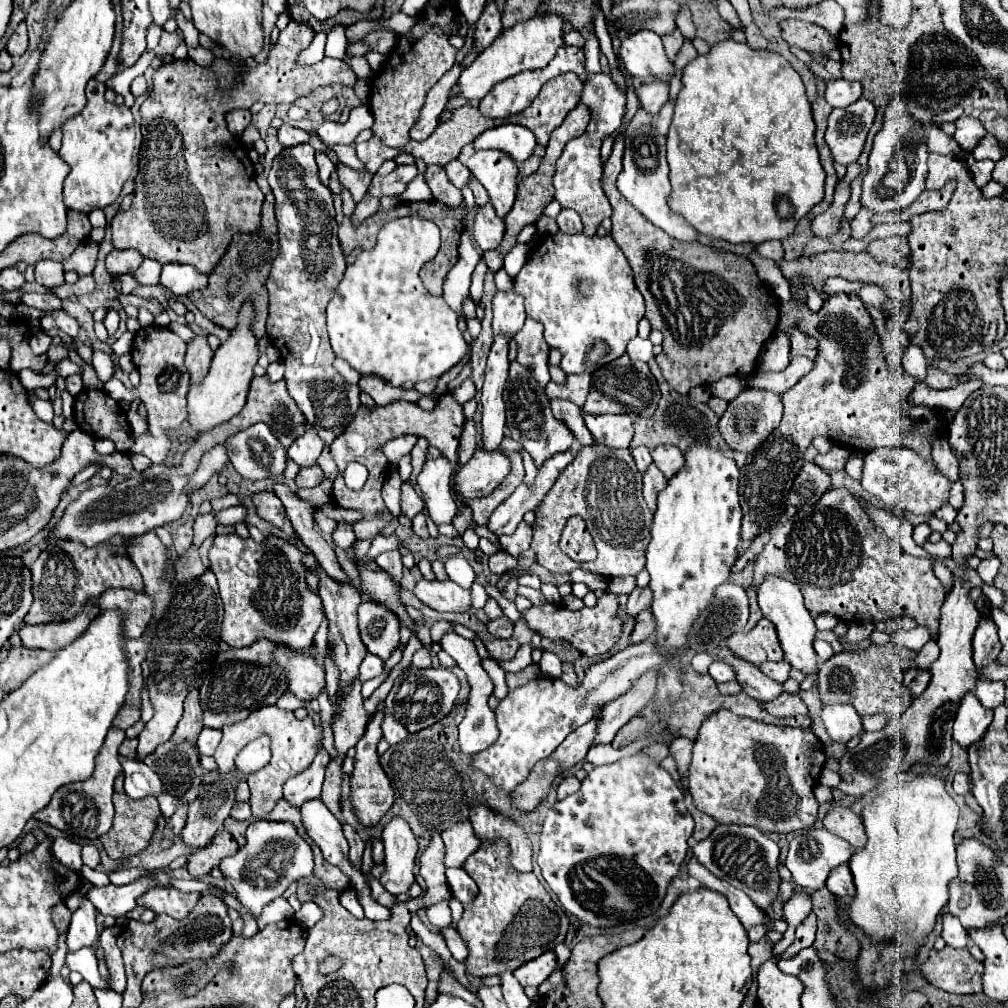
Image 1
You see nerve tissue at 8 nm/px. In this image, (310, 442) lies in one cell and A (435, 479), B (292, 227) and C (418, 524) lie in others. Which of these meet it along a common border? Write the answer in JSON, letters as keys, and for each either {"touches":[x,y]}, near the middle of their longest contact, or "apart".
{"A":"apart","B":{"touches":[316,432]},"C":"apart"}

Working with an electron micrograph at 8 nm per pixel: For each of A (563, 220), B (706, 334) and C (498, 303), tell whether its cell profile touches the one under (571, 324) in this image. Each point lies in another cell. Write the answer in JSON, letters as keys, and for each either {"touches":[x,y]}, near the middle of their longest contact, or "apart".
{"A":{"touches":[570,233]},"B":{"touches":[632,272]},"C":{"touches":[523,300]}}

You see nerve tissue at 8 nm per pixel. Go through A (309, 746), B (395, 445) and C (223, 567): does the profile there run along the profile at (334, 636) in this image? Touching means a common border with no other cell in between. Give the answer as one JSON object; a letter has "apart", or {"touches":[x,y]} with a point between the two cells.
{"A":"apart","B":"apart","C":{"touches":[322,601]}}

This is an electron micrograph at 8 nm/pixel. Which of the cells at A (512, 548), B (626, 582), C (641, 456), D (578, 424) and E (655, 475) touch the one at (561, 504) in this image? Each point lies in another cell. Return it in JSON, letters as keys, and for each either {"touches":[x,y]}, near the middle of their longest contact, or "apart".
{"A":{"touches":[532,535]},"B":{"touches":[623,575]},"C":{"touches":[635,462]},"D":{"touches":[586,445]},"E":{"touches":[643,496]}}

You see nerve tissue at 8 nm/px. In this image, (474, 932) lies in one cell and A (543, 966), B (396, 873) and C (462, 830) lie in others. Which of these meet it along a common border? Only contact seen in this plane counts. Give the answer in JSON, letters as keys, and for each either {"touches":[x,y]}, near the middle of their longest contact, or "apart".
{"A":{"touches":[531,959]},"B":"apart","C":{"touches":[471,854]}}

